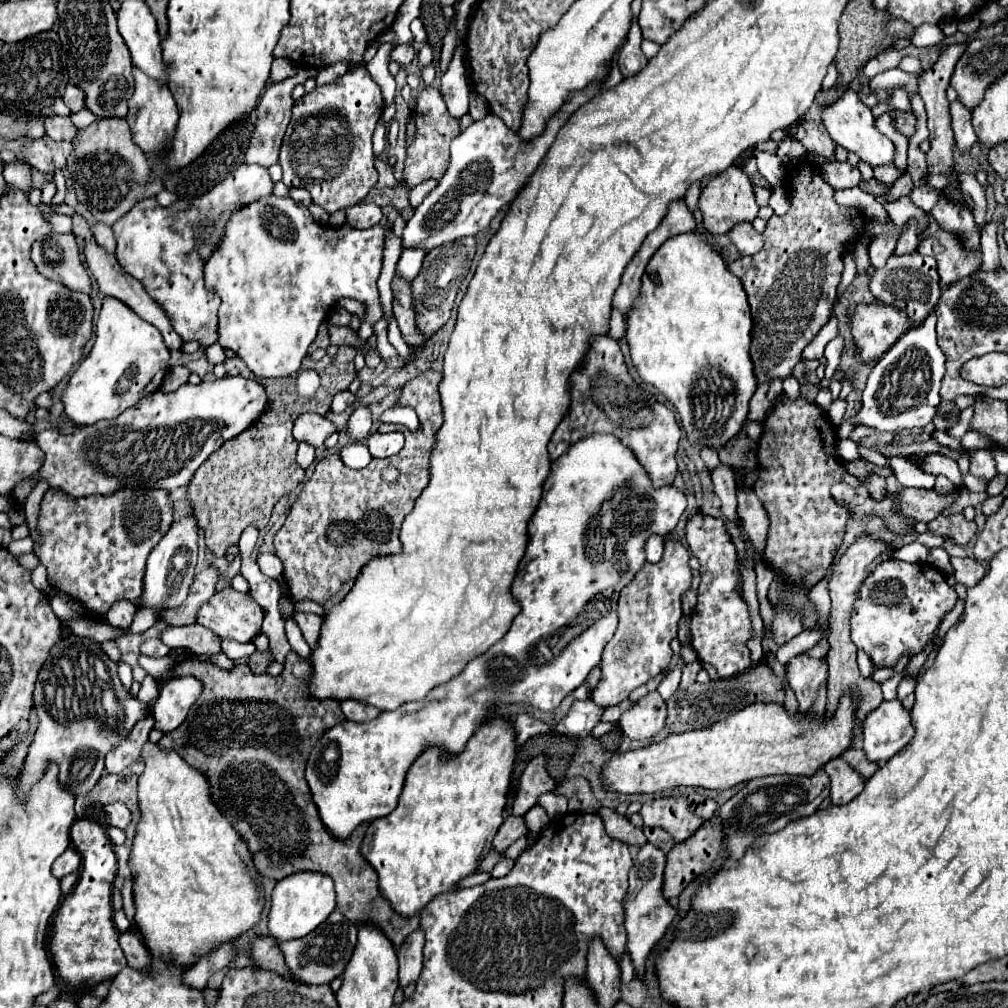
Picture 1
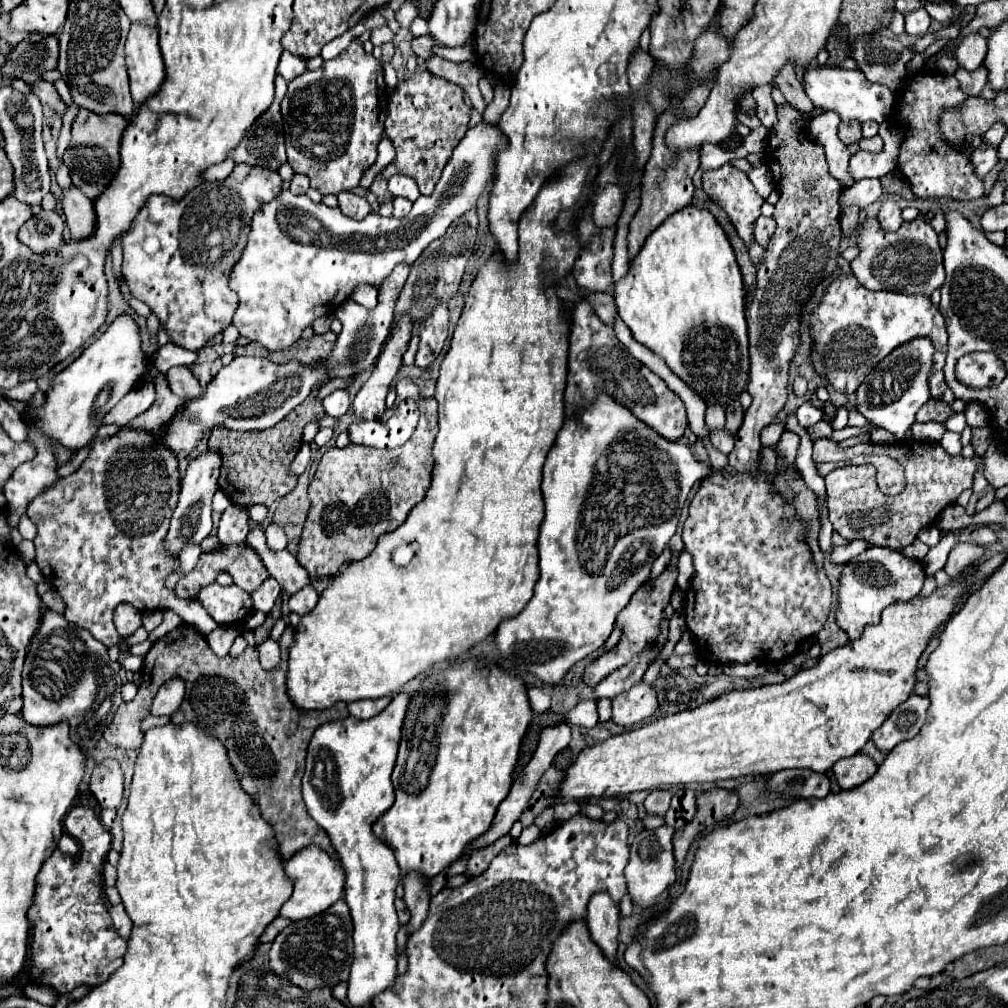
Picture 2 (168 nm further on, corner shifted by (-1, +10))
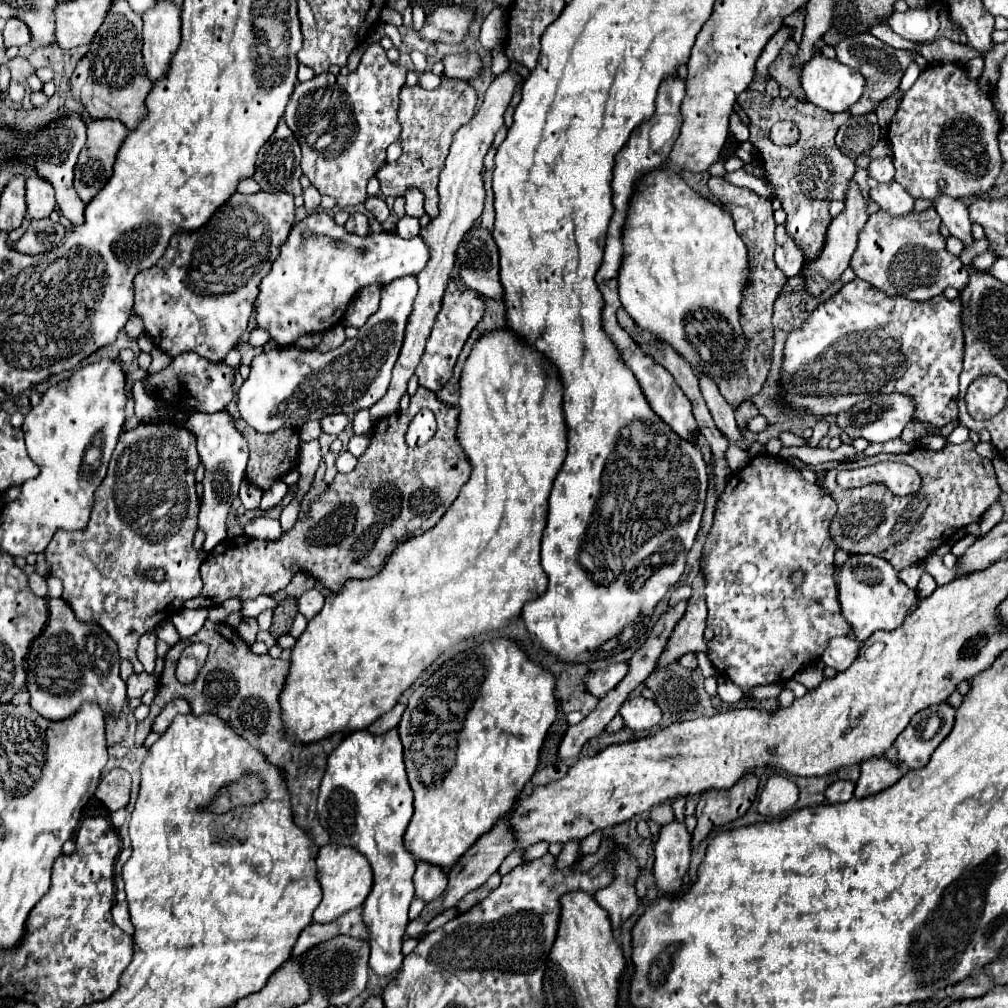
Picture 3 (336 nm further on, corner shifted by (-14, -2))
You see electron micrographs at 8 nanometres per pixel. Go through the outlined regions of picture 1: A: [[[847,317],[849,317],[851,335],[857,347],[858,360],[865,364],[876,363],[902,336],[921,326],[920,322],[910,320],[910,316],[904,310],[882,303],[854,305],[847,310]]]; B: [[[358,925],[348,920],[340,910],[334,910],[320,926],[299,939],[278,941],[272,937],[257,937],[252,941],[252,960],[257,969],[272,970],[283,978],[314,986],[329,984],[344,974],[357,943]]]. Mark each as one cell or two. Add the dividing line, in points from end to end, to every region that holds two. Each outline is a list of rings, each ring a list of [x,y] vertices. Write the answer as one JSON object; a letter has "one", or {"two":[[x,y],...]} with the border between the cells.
{"A":"one","B":{"two":[[278,941],[279,954],[292,979]]}}

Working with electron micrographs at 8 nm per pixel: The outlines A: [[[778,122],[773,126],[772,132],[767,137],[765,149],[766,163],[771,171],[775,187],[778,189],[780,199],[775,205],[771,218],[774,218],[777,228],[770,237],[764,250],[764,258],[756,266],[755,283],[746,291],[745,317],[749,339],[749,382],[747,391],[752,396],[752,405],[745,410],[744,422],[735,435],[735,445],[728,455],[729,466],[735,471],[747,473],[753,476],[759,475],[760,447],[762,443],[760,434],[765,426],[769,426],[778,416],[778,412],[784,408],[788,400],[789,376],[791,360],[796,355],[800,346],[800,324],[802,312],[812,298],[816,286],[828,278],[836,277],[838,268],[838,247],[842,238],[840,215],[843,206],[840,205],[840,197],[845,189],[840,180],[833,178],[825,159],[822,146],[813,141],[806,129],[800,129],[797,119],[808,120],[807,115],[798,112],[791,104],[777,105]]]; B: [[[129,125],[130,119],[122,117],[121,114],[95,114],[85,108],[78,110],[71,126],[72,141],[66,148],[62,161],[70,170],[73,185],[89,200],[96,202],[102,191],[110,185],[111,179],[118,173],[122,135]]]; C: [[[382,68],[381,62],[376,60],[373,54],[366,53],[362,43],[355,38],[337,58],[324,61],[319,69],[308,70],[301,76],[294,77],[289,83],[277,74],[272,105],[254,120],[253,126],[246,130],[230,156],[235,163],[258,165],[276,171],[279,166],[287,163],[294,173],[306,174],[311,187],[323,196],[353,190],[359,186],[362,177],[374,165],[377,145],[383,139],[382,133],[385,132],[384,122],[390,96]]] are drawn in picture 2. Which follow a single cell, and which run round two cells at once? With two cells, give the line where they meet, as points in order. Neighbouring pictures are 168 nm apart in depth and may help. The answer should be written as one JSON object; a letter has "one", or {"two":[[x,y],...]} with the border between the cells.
{"A":"one","B":"one","C":{"two":[[288,83],[280,102],[287,162]]}}

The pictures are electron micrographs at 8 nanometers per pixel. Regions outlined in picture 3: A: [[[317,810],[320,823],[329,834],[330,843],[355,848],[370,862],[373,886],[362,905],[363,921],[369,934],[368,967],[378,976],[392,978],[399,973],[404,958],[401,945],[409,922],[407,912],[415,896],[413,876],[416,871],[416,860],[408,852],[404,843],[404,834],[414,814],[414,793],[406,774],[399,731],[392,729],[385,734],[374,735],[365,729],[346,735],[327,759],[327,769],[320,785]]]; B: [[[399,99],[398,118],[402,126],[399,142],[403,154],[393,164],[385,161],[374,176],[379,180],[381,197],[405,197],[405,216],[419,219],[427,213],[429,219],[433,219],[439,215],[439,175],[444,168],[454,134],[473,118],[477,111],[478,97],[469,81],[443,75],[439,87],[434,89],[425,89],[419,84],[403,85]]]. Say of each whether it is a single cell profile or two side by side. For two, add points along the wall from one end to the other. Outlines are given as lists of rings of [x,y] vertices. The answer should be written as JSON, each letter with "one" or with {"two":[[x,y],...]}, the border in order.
{"A":"one","B":{"two":[[404,195],[409,188],[416,188],[423,195],[422,205],[426,212]]}}

